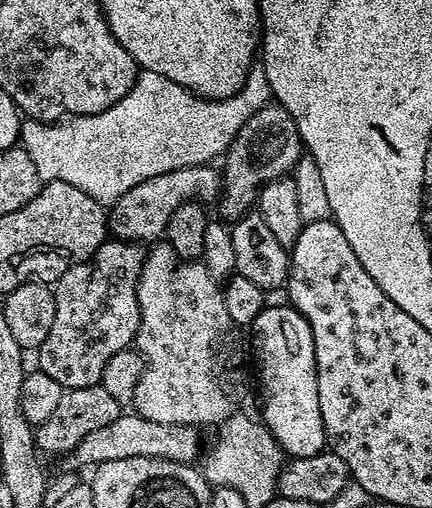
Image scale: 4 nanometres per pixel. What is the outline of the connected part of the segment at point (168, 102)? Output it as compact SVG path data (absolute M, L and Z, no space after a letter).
M253 64L248 71L244 85L234 95L213 99L197 97L189 89L183 89L174 79L166 79L166 75L158 75L158 71L140 69L136 75L134 87L116 105L106 111L70 117L55 123L46 121L25 120L20 127L19 144L30 155L34 167L38 167L41 182L61 181L78 187L78 191L86 191L95 201L111 203L117 201L130 187L138 187L146 179L154 179L154 175L166 175L166 171L174 171L191 165L207 165L223 158L230 143L238 135L238 131L264 105L273 100L272 88L266 79L263 64Z

